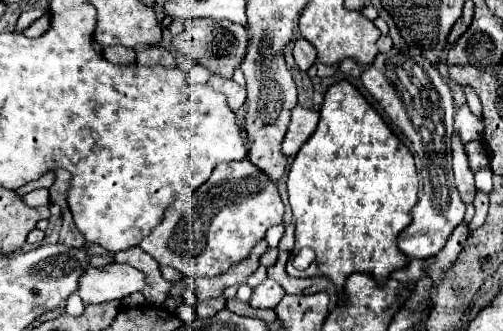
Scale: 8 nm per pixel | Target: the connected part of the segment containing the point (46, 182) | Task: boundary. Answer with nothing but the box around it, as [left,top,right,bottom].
[16,171,56,196]

